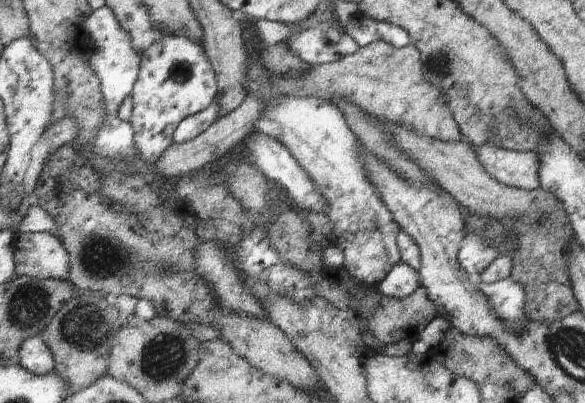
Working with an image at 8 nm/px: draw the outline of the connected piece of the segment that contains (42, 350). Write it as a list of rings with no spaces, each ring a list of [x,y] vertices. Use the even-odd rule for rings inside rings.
[[[39,335],[22,342],[19,364],[37,376],[45,376],[55,371],[52,352]]]

